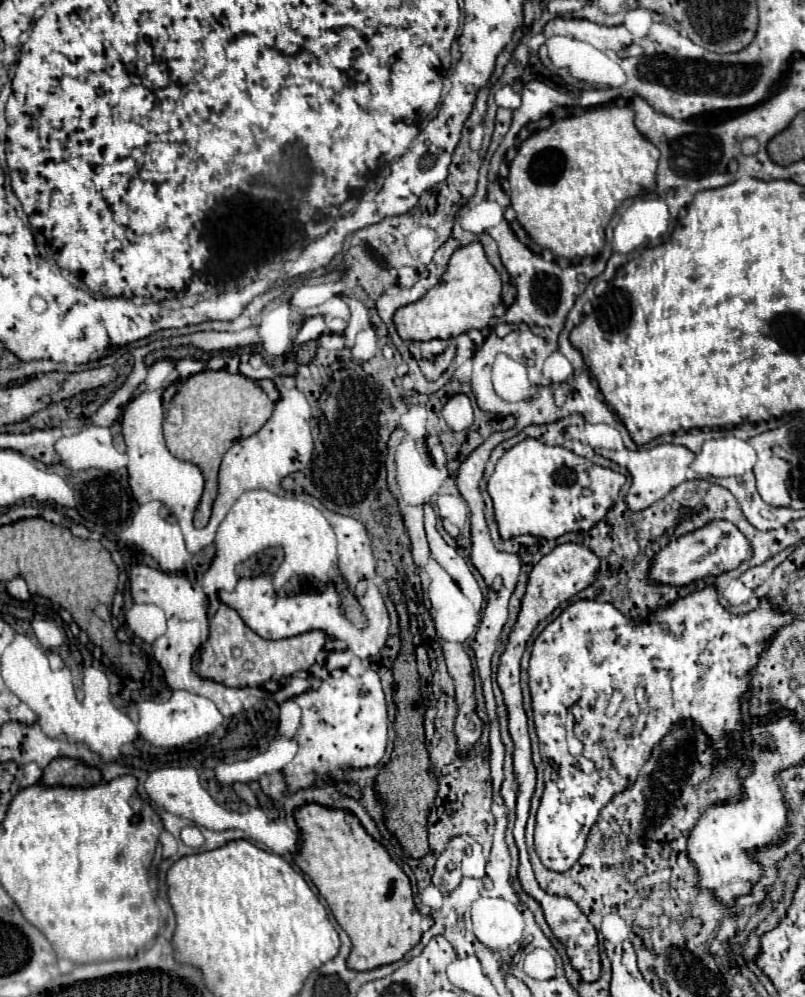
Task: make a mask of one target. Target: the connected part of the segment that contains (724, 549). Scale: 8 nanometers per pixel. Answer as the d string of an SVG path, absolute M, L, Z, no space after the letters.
M713 521L663 547L655 557L651 577L657 583L687 585L693 579L703 579L707 575L719 575L723 571L729 571L749 557L751 557L751 547L743 537L743 533L729 521Z

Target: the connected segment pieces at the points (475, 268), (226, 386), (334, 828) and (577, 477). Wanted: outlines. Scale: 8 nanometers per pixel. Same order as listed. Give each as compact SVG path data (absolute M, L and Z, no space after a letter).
M479 241L457 249L451 255L449 267L437 287L429 289L425 297L395 311L393 323L401 339L431 341L451 339L471 329L485 329L493 319L495 307L501 305L501 277L487 261Z
M205 369L199 371L185 381L179 383L175 403L183 407L183 423L163 423L167 449L181 461L191 461L201 467L205 475L205 491L195 513L195 527L205 527L211 517L211 507L217 497L217 473L223 459L223 453L233 445L235 439L241 437L245 413L249 415L249 429L257 433L271 417L275 402L280 394L274 382L270 379L253 380L241 373L229 373L227 369Z
M305 803L293 813L299 827L299 851L295 863L315 883L327 901L335 921L351 939L347 967L369 971L399 961L433 925L433 917L421 915L413 901L411 881L393 861L383 843L375 841L361 821L345 809Z
M525 439L511 447L495 465L495 471L487 483L487 491L495 505L495 519L503 539L531 533L545 539L557 539L569 531L589 531L599 523L613 507L625 477L617 471L595 465L593 461L575 455L565 447L547 447L537 439Z

